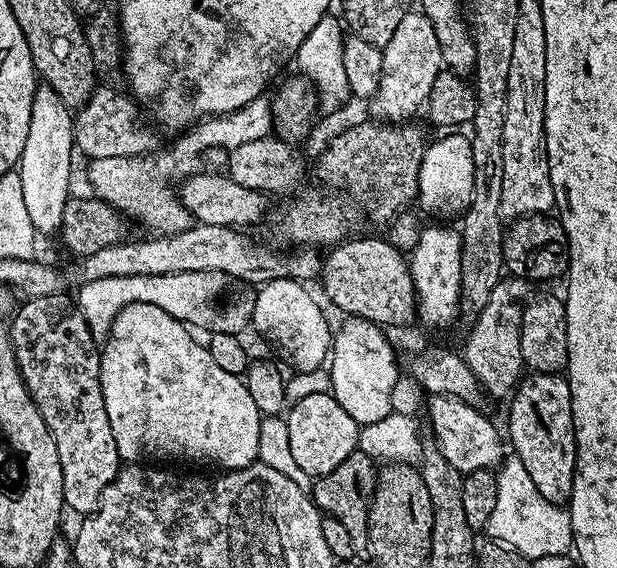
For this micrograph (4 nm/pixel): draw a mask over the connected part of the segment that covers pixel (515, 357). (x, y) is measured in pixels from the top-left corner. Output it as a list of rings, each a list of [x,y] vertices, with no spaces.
[[[504,276],[492,288],[488,304],[477,311],[478,323],[466,340],[464,357],[468,368],[478,377],[478,384],[487,395],[494,398],[509,399],[513,395],[524,374],[522,353],[520,352],[520,332],[522,331],[522,308],[531,297],[531,283],[523,278]]]

